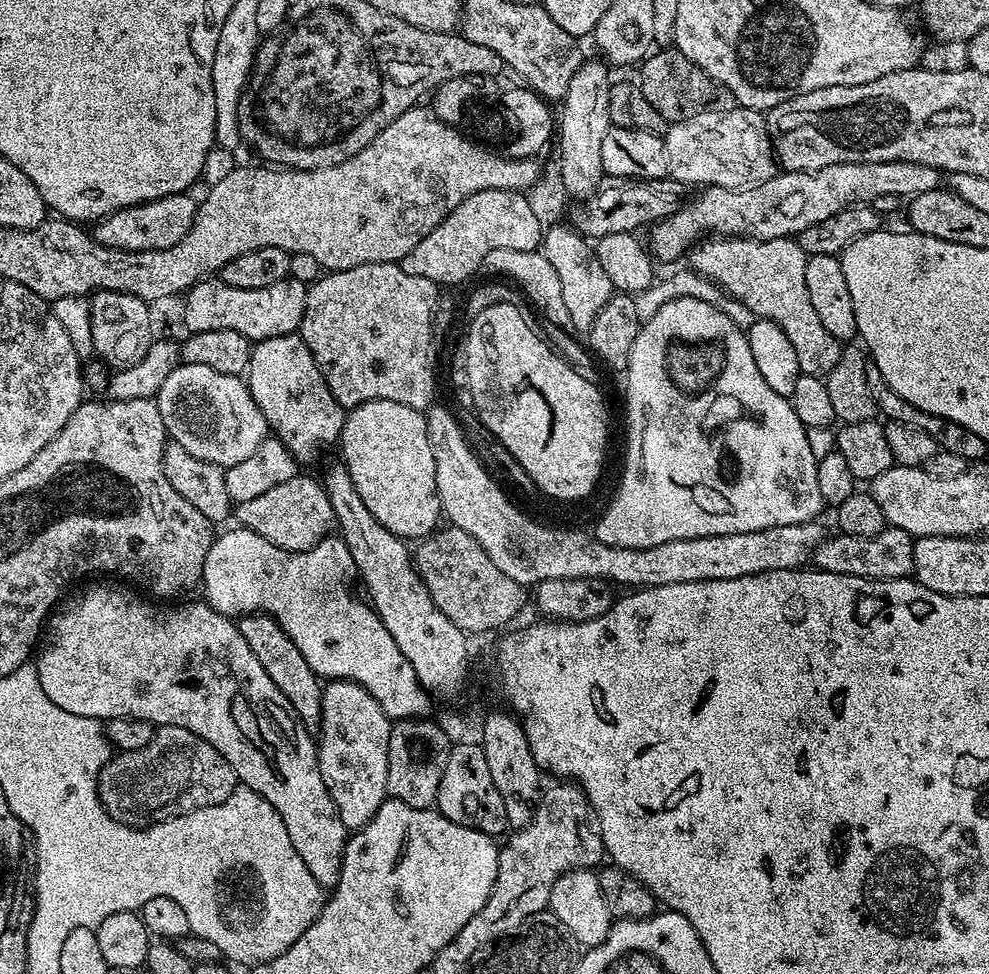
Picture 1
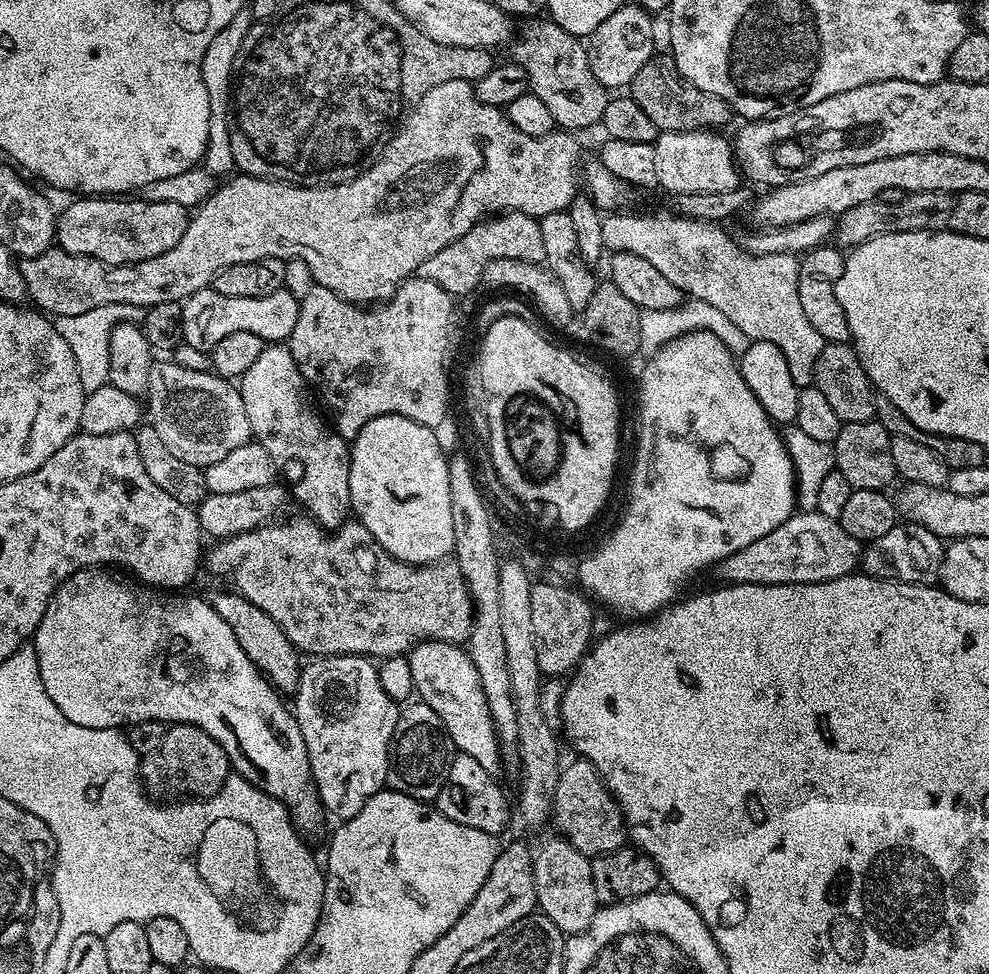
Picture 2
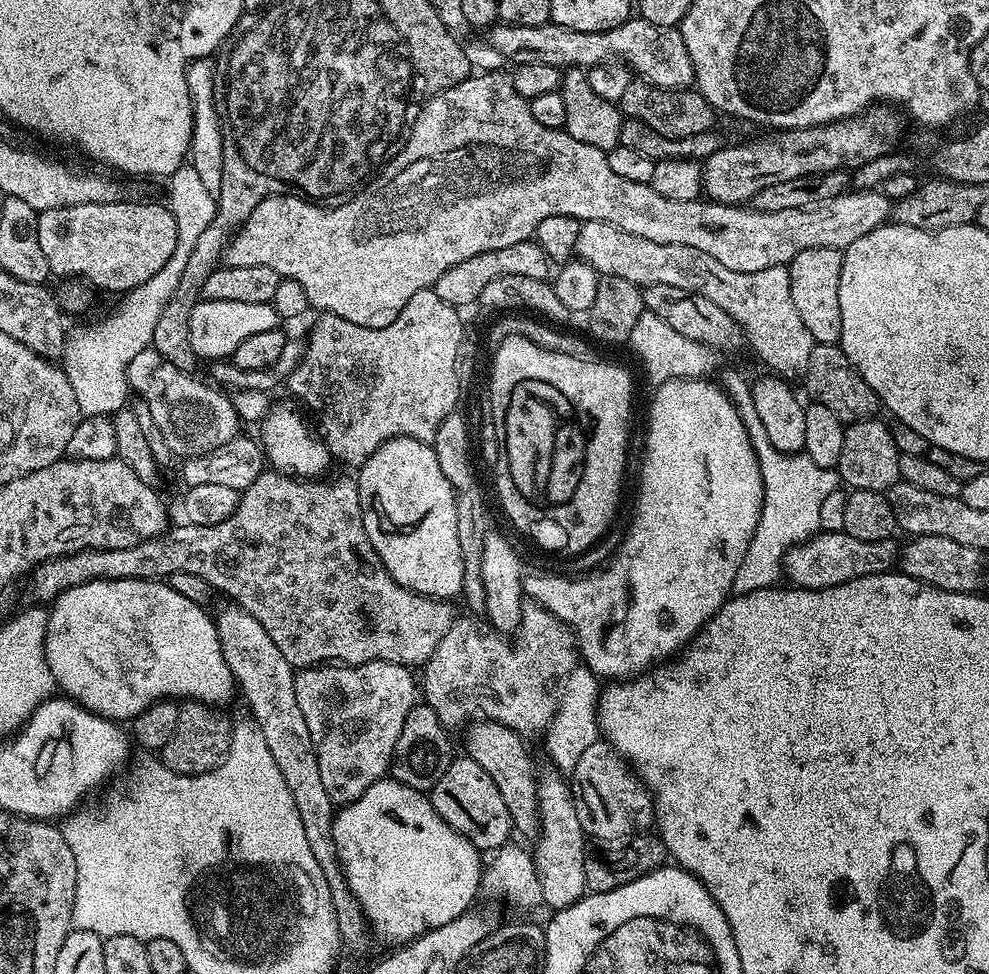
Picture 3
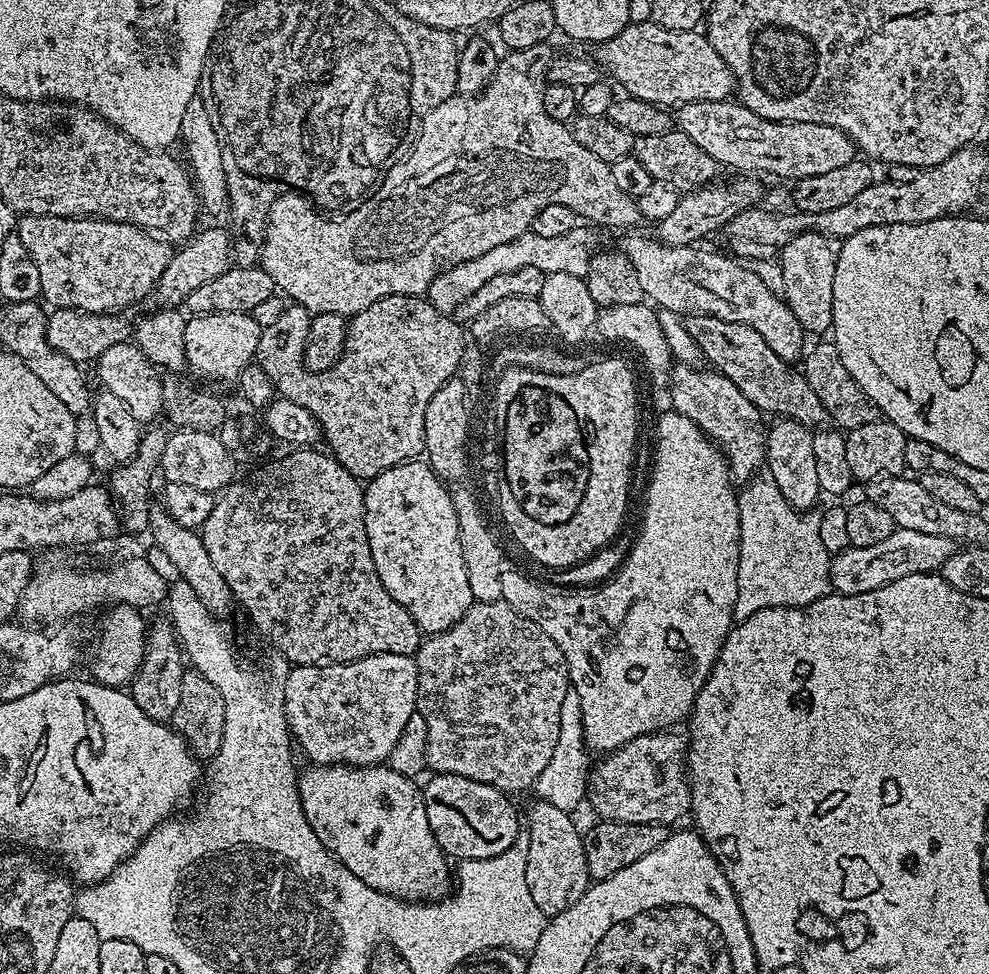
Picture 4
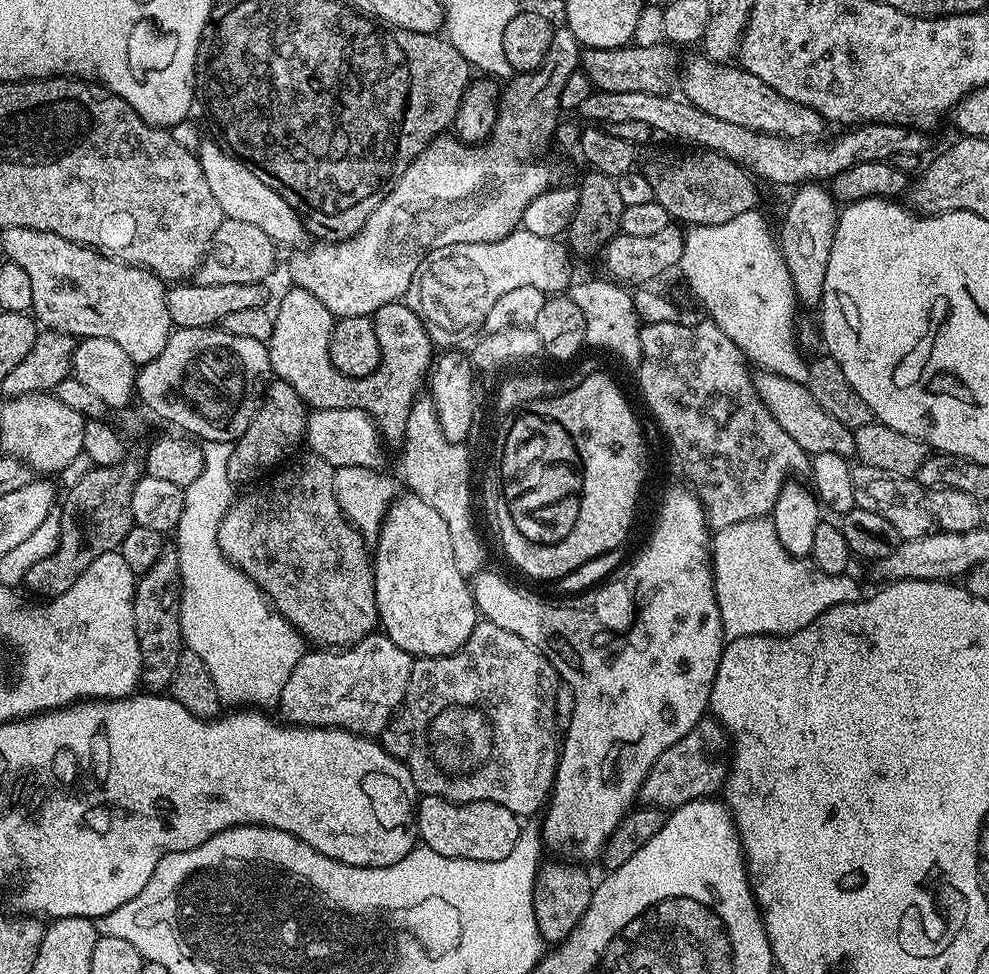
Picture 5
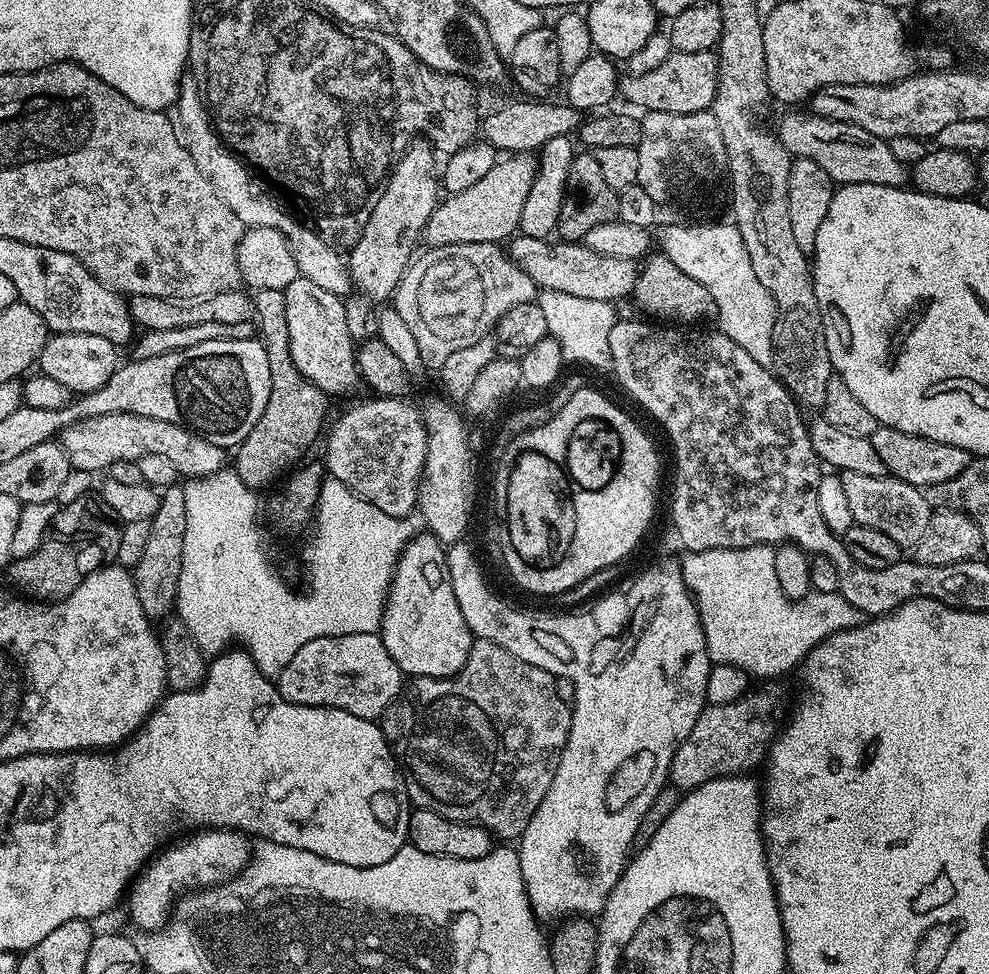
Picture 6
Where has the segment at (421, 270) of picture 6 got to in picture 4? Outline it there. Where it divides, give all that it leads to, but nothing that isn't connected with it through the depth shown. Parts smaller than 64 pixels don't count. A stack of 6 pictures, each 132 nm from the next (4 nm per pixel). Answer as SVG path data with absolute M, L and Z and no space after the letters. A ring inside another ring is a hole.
M577 226L570 230L570 234L561 234L558 238L541 238L530 230L523 232L514 242L506 242L502 246L494 246L494 250L486 250L486 254L478 254L478 258L463 260L460 264L445 267L430 282L426 293L426 299L445 314L455 313L456 308L470 296L474 290L490 278L496 278L503 272L522 270L522 266L534 266L545 274L574 274L575 276L587 277L590 258L598 251L596 236L593 229L588 226Z

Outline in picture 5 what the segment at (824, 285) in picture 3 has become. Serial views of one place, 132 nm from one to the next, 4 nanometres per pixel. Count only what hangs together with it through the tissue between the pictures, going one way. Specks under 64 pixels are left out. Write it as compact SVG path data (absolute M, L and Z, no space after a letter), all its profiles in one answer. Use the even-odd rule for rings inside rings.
M809 182L795 189L792 201L784 212L784 221L778 230L778 245L782 258L786 262L786 270L790 270L792 285L796 291L797 301L812 310L819 309L820 299L824 297L826 282L826 266L830 262L830 246L834 242L837 201L823 183Z

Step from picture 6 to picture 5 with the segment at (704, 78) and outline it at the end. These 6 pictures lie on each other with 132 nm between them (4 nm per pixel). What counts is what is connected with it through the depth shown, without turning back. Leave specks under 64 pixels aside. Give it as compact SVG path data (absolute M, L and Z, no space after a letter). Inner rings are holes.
M667 42L649 48L584 48L582 70L590 78L593 89L602 92L642 90L663 96L673 91L678 80L682 60L681 57L676 57L676 52L677 49Z

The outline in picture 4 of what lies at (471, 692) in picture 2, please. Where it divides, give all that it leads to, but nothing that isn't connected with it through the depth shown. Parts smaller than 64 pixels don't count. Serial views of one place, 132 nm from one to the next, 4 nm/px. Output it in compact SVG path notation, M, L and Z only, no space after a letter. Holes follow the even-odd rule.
M537 799L536 805L526 816L526 835L528 837L528 849L526 850L526 886L530 886L530 898L534 898L534 906L542 910L546 918L562 914L587 890L590 883L586 868L586 855L583 849L583 835L581 829L576 829L573 817L567 812L558 810L558 806L550 806L545 800Z

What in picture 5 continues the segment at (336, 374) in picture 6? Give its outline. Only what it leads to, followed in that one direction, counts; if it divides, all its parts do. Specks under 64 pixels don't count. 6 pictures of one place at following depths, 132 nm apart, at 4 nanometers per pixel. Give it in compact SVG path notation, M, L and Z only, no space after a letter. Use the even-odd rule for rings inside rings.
M295 286L289 287L289 292L280 300L280 305L274 308L272 321L274 330L266 341L268 345L268 361L272 367L271 375L282 382L290 382L294 390L314 410L318 404L328 404L328 396L336 392L336 374L339 372L330 358L330 338L334 317L310 290L302 290Z

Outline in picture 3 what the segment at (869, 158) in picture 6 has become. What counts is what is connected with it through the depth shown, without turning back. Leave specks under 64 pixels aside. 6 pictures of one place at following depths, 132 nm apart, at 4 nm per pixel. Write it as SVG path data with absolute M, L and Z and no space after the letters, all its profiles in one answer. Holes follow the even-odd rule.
M629 18L605 32L570 30L570 26L547 23L542 26L510 26L493 23L488 32L492 48L505 56L512 66L518 64L542 63L561 70L569 68L590 69L600 64L619 62L632 69L639 79L659 88L684 90L695 81L694 66L690 54L686 54L686 42L682 42L679 28L654 26L639 18Z

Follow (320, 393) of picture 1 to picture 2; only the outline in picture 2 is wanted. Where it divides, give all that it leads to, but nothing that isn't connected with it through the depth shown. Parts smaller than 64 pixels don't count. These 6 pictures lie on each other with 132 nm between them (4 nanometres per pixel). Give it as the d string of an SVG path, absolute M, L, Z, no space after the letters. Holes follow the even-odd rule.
M270 344L267 345L262 354L258 356L257 361L250 366L249 370L246 370L246 374L242 377L239 377L238 387L240 390L240 397L242 398L243 406L246 407L246 416L250 420L250 426L252 430L252 435L255 438L255 441L262 445L262 447L266 450L267 454L269 454L271 461L274 462L277 473L285 480L292 485L290 487L291 493L293 497L297 498L297 500L305 507L303 508L310 516L312 516L313 520L320 525L325 531L335 531L343 525L350 516L351 513L351 500L350 500L350 492L349 492L349 458L350 458L350 448L340 435L335 432L335 429L327 423L324 419L322 420L321 416L318 414L311 398L312 395L310 386L305 379L304 375L301 374L301 371L298 370L297 363L294 362L293 354L287 348L287 345L284 344Z

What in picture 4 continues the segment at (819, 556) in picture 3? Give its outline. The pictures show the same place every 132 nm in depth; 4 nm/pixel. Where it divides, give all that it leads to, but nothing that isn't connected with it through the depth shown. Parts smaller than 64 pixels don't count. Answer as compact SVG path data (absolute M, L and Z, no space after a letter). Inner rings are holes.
M896 528L886 538L886 542L878 542L875 546L849 546L846 550L835 553L828 562L828 577L832 583L832 592L846 594L866 594L866 590L878 590L878 586L886 586L890 582L898 582L898 578L906 578L906 574L939 573L940 568L958 549L957 541L942 538L939 534L922 534L918 530Z

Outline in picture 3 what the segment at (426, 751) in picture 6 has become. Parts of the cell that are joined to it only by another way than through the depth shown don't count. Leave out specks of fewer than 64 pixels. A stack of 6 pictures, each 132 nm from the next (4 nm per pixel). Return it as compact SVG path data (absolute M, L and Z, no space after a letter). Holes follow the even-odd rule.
M525 599L514 639L513 644L507 644L487 623L453 619L446 638L422 666L423 703L438 714L445 730L493 720L521 738L539 737L548 731L566 678L578 663L576 639L550 610L530 599Z

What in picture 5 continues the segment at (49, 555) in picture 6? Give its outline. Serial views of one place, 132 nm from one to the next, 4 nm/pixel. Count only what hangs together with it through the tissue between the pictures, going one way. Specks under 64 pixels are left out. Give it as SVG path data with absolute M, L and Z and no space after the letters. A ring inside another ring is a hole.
M125 458L120 464L97 468L93 466L89 472L82 474L74 486L67 489L60 513L60 541L50 558L42 558L42 562L34 562L30 570L26 570L23 587L29 588L36 598L53 600L74 582L78 582L80 575L88 569L90 562L102 558L102 554L115 552L120 547L122 538L132 527L130 514L130 494L134 494L136 481L142 475L142 464L139 459Z

